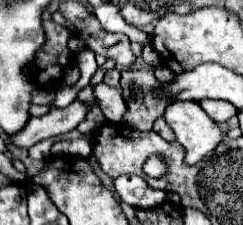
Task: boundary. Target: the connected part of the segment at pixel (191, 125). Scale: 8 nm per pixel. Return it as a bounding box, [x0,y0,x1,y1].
[165,101,225,165]

